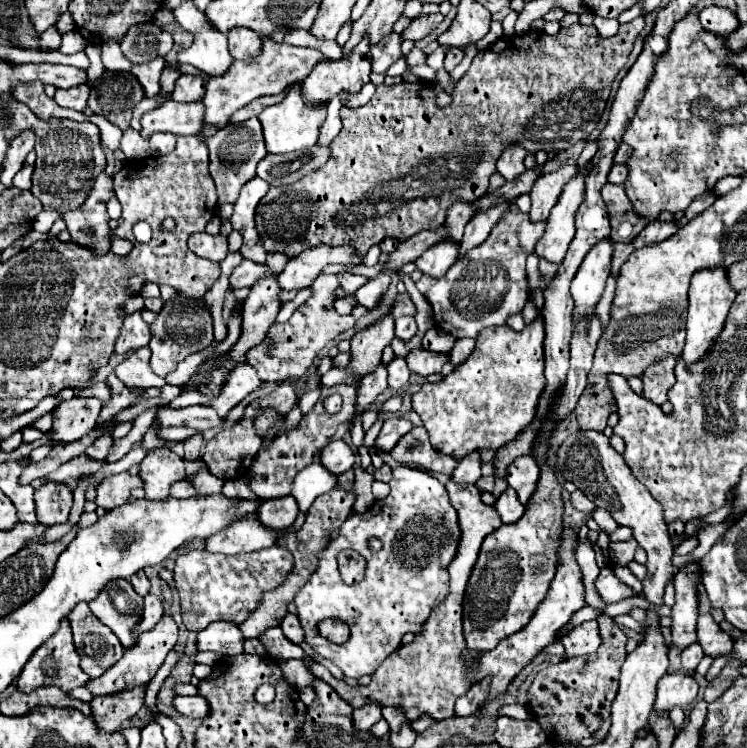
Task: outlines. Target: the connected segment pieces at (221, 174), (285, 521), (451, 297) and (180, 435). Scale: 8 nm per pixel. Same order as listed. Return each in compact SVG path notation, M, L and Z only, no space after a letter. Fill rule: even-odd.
M249 118L247 122L231 124L231 126L217 130L217 134L205 142L209 148L209 174L215 182L217 196L219 196L217 204L225 204L225 202L233 204L239 198L241 186L255 178L255 168L259 160L263 160L267 154L261 124L257 118Z
M281 496L281 498L271 498L265 500L257 512L261 524L273 528L273 530L283 530L295 522L299 514L299 506L293 496Z
M513 204L513 206L509 206L509 210L505 210L505 218L501 218L493 226L489 238L481 246L469 250L463 258L459 258L443 278L421 276L421 280L417 282L417 288L429 300L437 328L445 330L453 338L475 338L479 330L483 330L487 326L503 326L509 316L519 314L523 310L525 302L529 300L529 286L527 286L527 276L525 276L525 258L535 250L535 244L543 236L545 226L547 226L545 222L531 224L529 216L523 214Z
M185 426L156 430L157 436L166 441L184 441L197 433L201 433L201 431Z

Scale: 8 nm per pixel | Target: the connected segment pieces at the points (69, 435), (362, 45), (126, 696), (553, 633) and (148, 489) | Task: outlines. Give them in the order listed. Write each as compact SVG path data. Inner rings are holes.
M97 398L65 400L53 410L53 426L49 430L49 446L71 444L95 428L95 420L101 412Z
M363 38L347 58L319 62L315 70L305 78L305 82L301 82L303 98L313 106L323 106L341 92L355 96L363 84L369 82L369 74L369 40Z
M135 686L121 690L117 694L95 696L91 700L93 718L107 730L115 732L119 726L125 726L145 704L147 686Z
M565 528L563 532L563 546L559 550L559 568L557 568L557 574L555 578L551 580L549 584L549 592L547 596L543 598L543 602L537 606L533 618L529 620L529 624L519 630L517 634L511 634L507 638L503 638L499 642L497 648L489 650L489 652L479 652L479 650L467 650L465 648L465 654L461 654L463 662L465 664L471 664L471 668L465 668L465 678L469 678L471 684L479 684L481 680L485 678L491 678L491 684L489 684L489 694L485 698L483 704L503 696L511 684L511 680L529 664L535 660L537 654L543 652L545 646L549 646L553 640L559 638L559 632L563 626L569 624L571 616L585 606L585 588L583 588L583 574L575 562L575 546L577 546L577 538L573 536L573 530L571 528Z
M157 448L149 452L141 462L141 478L145 482L145 500L165 500L171 498L171 484L185 480L187 474L183 460L175 452Z

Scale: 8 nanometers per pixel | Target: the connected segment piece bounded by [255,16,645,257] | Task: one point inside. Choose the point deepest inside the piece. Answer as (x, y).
(399, 162)

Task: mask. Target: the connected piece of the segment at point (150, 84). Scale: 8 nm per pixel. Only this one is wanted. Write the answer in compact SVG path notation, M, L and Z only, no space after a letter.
M155 58L151 62L145 62L145 64L135 64L131 74L137 78L137 82L143 86L143 92L145 92L145 98L153 98L159 94L159 76L161 76L161 70L165 66L165 60L163 58Z

